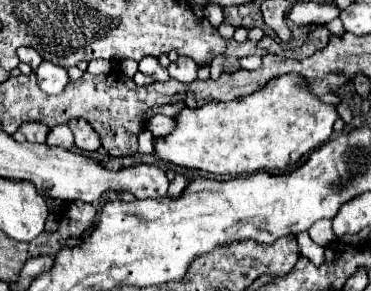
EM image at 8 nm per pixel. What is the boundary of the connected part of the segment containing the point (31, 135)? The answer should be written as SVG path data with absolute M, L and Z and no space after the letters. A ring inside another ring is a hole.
M26 122L26 124L20 126L20 132L26 136L28 142L46 142L48 126L46 124L38 124L38 122Z

